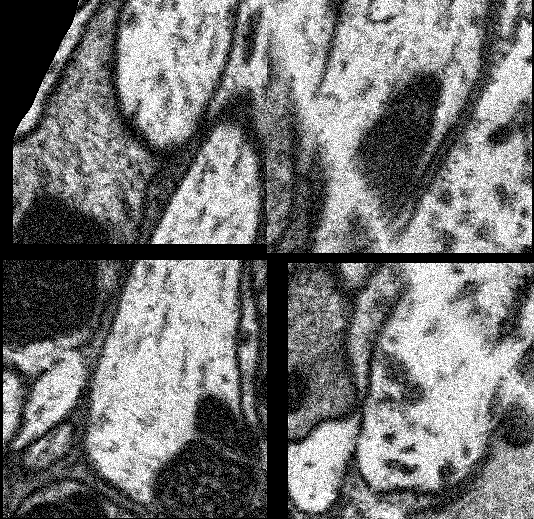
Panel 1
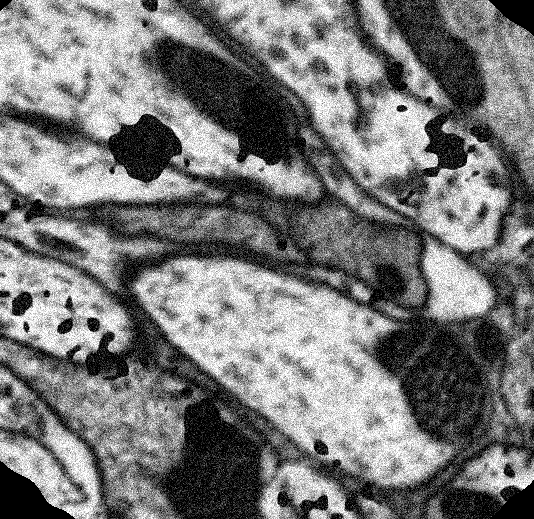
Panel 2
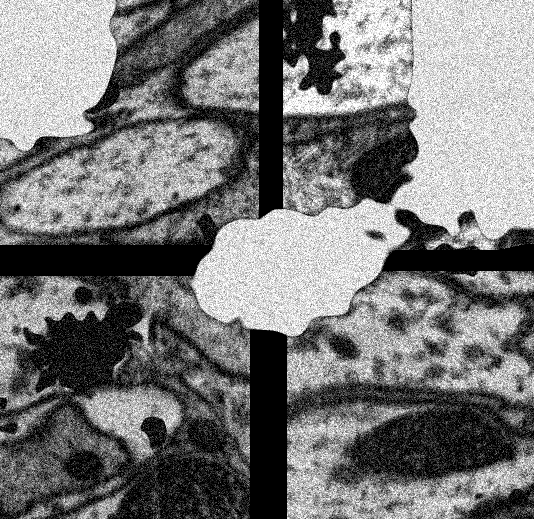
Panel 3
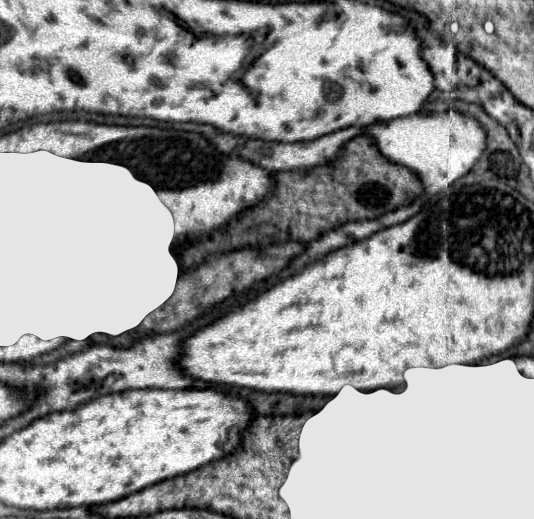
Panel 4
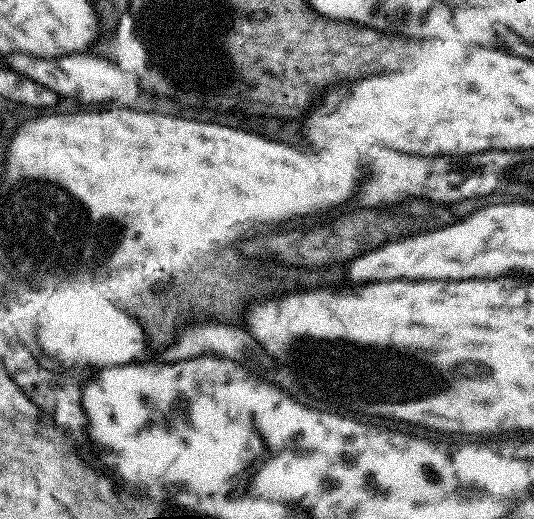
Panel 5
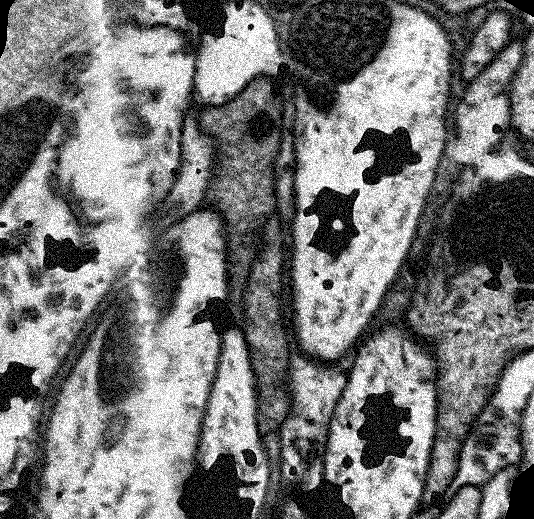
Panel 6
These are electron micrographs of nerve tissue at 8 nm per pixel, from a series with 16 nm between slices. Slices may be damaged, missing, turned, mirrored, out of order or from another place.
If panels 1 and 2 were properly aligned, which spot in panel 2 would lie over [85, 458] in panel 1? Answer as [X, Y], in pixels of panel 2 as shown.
[400, 488]

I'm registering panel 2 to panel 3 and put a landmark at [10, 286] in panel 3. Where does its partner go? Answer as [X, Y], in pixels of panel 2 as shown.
[445, 106]

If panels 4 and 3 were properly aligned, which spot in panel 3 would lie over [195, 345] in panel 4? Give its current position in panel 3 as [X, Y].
[192, 74]

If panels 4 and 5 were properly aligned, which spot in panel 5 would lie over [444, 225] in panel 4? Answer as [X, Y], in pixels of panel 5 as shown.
[87, 251]

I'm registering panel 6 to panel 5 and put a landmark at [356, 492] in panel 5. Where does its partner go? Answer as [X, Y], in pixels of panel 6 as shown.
[21, 298]

